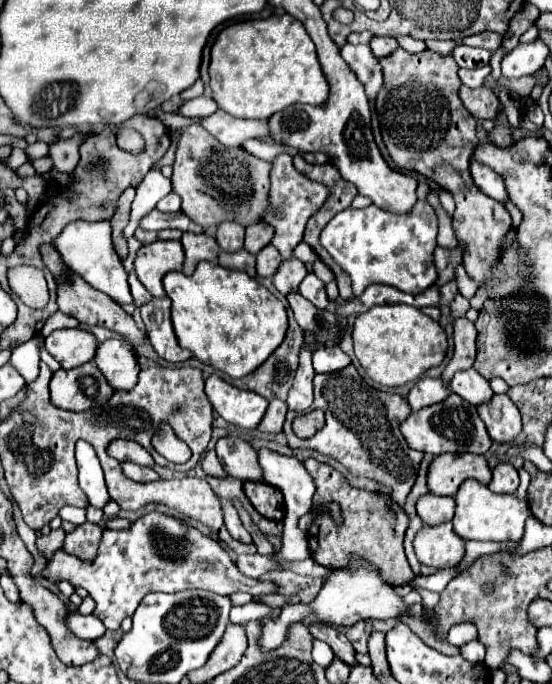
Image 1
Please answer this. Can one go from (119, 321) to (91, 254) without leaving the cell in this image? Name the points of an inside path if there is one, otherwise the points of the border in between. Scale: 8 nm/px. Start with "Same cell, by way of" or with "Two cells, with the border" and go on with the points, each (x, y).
Two cells, with the border (71, 273), (78, 273), (90, 286), (100, 290), (100, 292), (104, 292), (114, 302), (121, 305)

